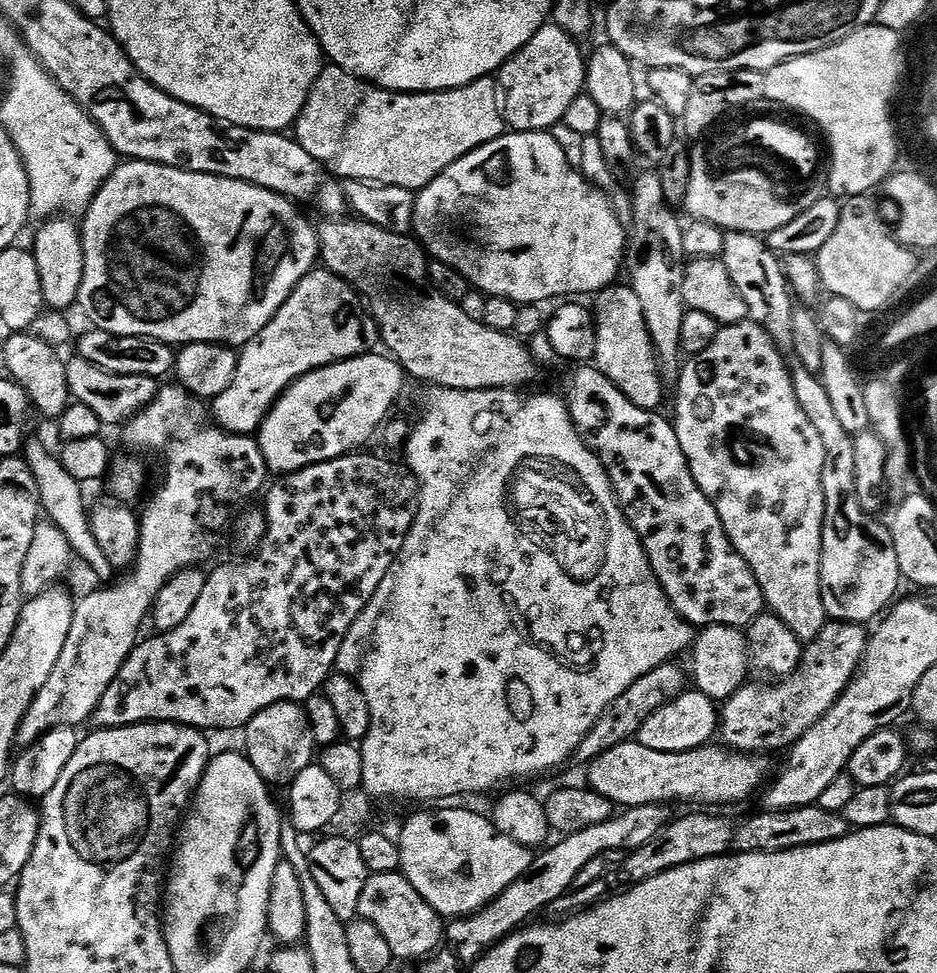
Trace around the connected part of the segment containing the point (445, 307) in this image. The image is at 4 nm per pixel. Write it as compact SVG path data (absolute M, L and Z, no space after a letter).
M328 218L323 221L324 225L319 225L318 239L320 242L319 259L322 261L323 267L329 272L333 272L336 276L341 276L344 281L351 284L357 293L370 305L370 315L376 321L379 339L385 344L387 351L391 353L397 364L404 369L409 377L412 376L416 380L425 380L428 386L438 388L453 388L454 390L494 390L495 388L514 388L523 389L536 376L536 368L538 369L538 361L532 355L529 345L524 344L520 340L515 340L515 335L507 332L499 332L498 330L490 330L481 320L474 318L466 318L466 314L460 309L459 303L455 300L448 300L442 294L438 294L435 288L428 282L427 271L429 261L426 259L426 253L419 243L411 235L399 236L398 234L390 234L390 230L382 230L373 224L367 224L366 221L359 218Z

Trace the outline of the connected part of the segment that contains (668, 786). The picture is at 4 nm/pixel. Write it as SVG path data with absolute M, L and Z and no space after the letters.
M638 742L622 743L604 750L587 765L587 783L592 791L621 809L647 804L668 806L671 800L697 800L700 806L740 804L765 787L768 771L772 768L767 755L733 751L724 746L712 747L695 748L689 752L663 752L646 750L646 746Z

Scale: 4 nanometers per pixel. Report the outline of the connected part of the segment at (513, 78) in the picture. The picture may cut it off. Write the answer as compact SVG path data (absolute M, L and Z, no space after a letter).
M547 23L541 26L534 34L534 38L530 38L530 42L526 42L526 46L522 46L522 50L518 50L509 58L503 66L500 67L498 73L498 92L502 97L502 115L504 123L511 131L514 132L543 132L545 130L555 129L555 124L559 125L564 119L566 110L570 108L570 102L574 102L574 98L578 98L585 91L586 88L586 56L585 53L580 53L580 48L575 39L565 33L558 25L554 23Z

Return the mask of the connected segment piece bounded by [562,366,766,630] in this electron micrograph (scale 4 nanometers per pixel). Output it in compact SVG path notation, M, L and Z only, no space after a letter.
M576 366L573 368L576 369L569 374L568 381L564 384L564 392L562 391L563 399L568 406L570 418L578 430L578 434L586 442L588 449L602 462L602 466L608 475L608 480L612 484L612 491L615 492L616 500L620 503L620 509L624 511L624 518L642 542L644 553L646 553L649 562L652 564L652 573L655 574L657 582L663 586L664 592L669 600L671 600L673 610L686 623L693 626L717 624L718 626L730 626L731 628L741 630L747 629L765 611L764 595L758 586L758 578L752 573L748 563L734 550L734 546L722 526L722 518L718 517L718 510L714 509L714 504L710 502L710 498L706 498L706 494L702 494L698 482L694 480L694 474L690 474L688 459L686 458L686 454L682 454L682 446L678 442L675 423L669 417L667 420L666 417L659 416L661 414L659 411L634 406L634 402L630 402L630 398L626 398L626 394L622 394L622 390L618 390L618 386L614 386L614 382L610 382L610 378L603 376L599 368L595 366Z

